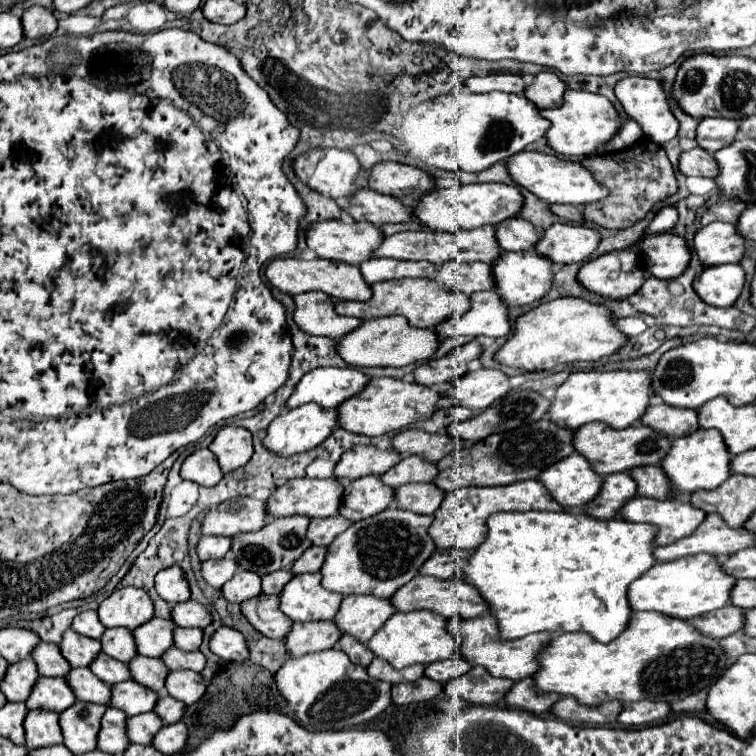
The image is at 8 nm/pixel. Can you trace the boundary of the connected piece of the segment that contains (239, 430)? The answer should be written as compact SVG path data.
M222 427L214 441L210 443L210 451L216 455L218 465L224 473L230 473L242 465L246 465L252 457L252 435L244 427Z

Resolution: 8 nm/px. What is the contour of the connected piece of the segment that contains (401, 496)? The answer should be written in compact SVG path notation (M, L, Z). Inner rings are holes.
M408 483L396 489L396 507L420 515L434 515L440 509L446 491L436 489L432 483Z

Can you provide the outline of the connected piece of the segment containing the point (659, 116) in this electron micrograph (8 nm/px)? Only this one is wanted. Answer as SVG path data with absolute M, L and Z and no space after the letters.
M626 77L622 81L616 83L616 97L622 103L624 111L628 117L632 117L634 121L640 123L644 135L648 139L652 139L652 143L656 145L664 145L666 141L674 139L678 133L678 119L672 115L666 95L660 87L660 83L656 79L646 79L646 77Z

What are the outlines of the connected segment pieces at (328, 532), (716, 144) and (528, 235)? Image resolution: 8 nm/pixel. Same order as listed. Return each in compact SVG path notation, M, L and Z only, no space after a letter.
M324 517L324 519L312 519L308 527L308 539L314 545L330 545L332 539L340 533L344 533L354 521L348 521L346 517Z
M706 117L698 123L696 143L708 153L716 153L718 149L722 149L734 141L736 131L738 131L738 121Z
M512 217L496 225L496 241L502 251L528 251L538 241L538 233L528 221Z

